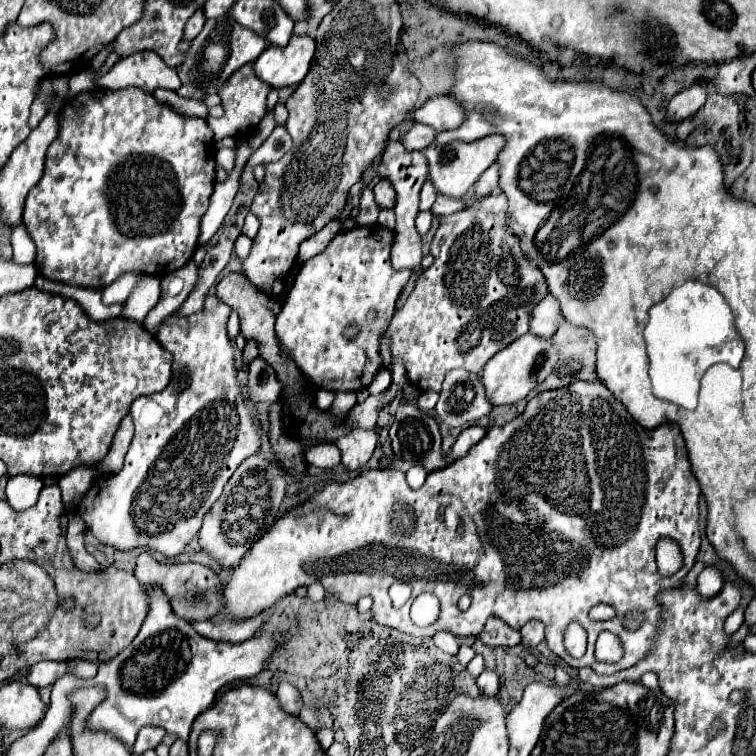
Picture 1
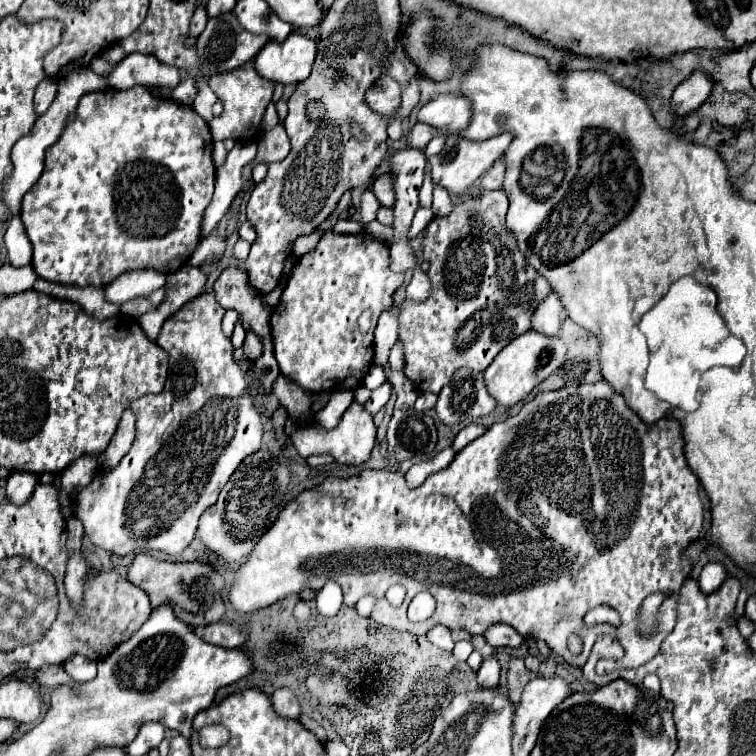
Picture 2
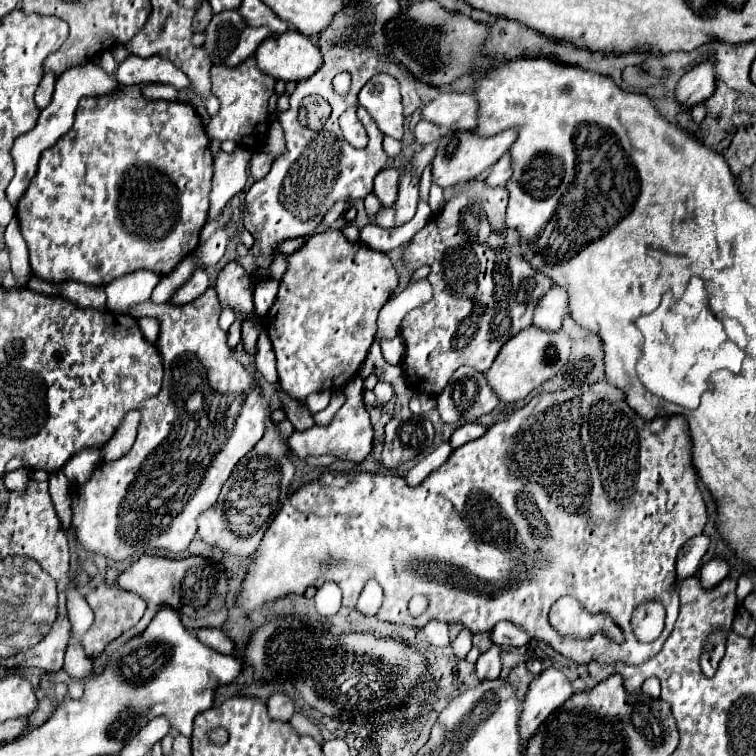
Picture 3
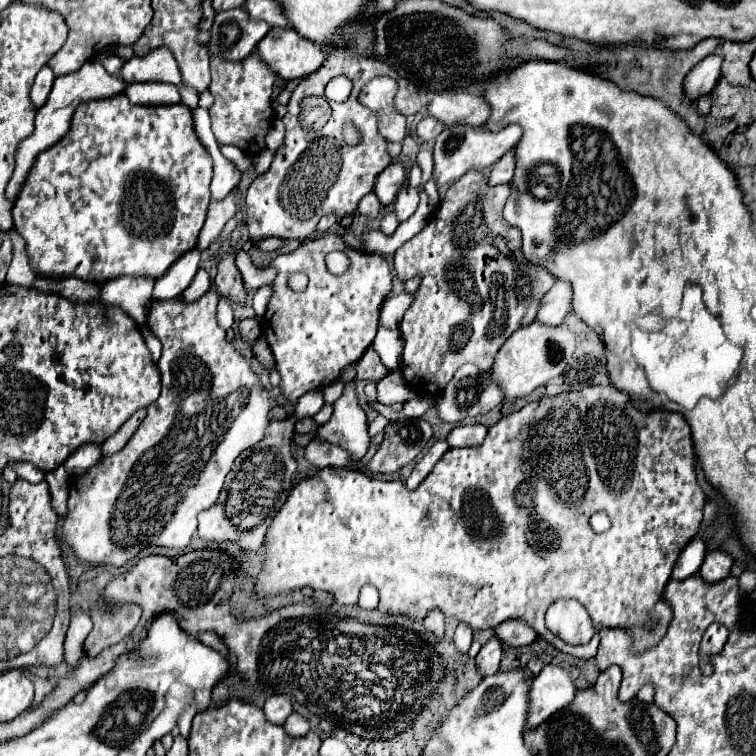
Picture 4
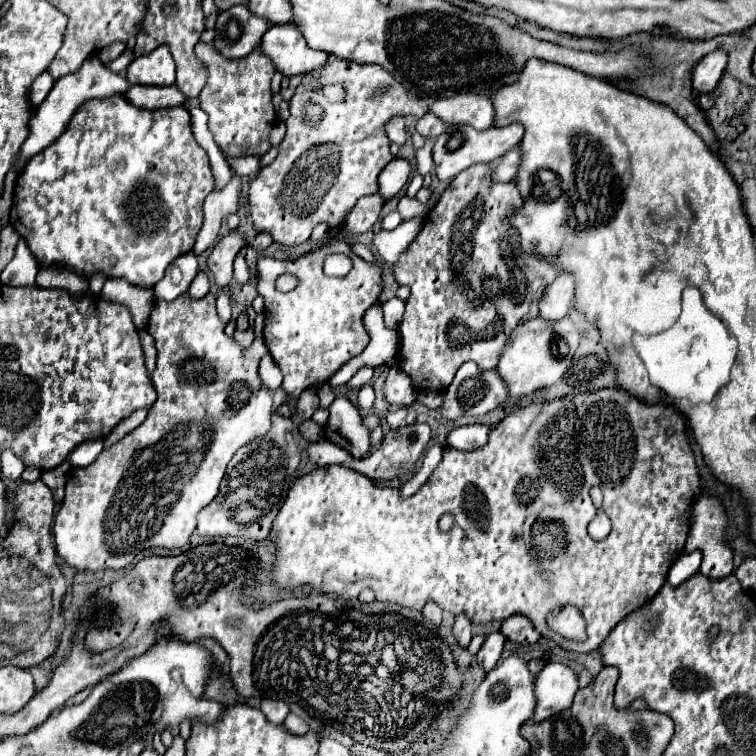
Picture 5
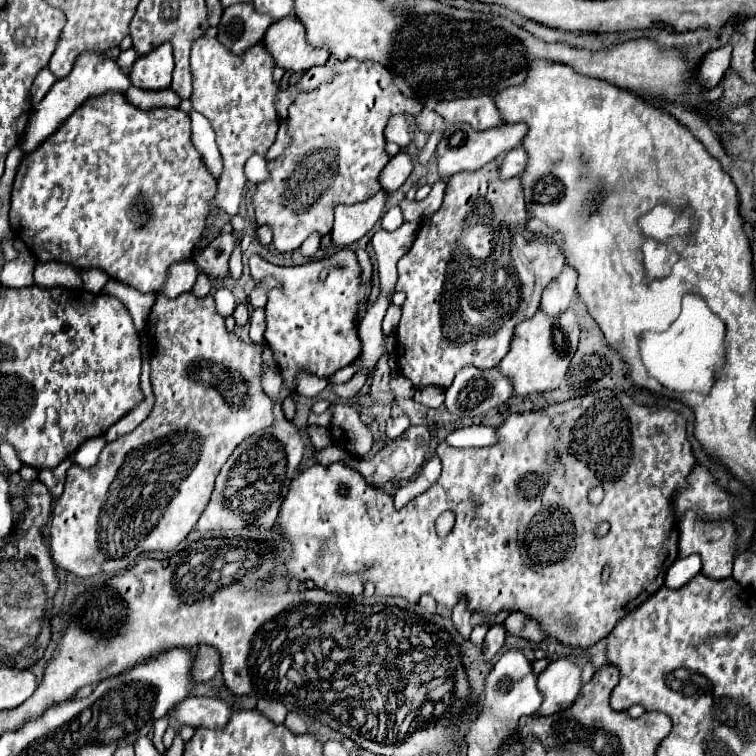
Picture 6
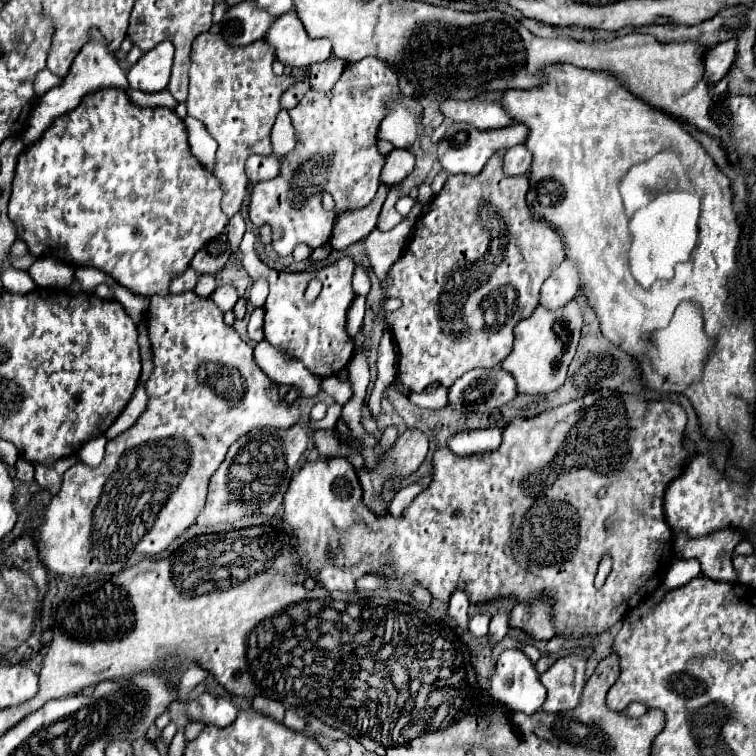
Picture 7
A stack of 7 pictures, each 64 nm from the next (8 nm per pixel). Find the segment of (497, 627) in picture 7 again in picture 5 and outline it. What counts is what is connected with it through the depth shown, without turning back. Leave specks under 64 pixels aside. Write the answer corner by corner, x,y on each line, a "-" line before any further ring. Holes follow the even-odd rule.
492,632
486,636
482,648
478,650
478,660
486,672
490,672
496,666
498,658
502,654
502,648
504,648
504,640
506,638
502,632

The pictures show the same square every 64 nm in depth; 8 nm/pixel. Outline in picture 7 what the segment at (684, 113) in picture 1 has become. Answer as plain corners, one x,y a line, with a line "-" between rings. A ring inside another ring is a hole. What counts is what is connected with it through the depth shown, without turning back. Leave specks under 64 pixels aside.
726,40
706,52
704,78
710,84
716,84
718,80
722,80
726,76
726,72
730,70
730,66
736,60
736,46
738,46
738,40

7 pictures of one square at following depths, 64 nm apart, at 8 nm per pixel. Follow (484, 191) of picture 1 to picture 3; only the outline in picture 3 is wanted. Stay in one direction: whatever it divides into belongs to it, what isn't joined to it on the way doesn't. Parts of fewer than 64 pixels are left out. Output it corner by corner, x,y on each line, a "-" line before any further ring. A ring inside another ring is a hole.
504,154
492,168
490,168
490,174
486,178
486,184
496,188
496,186
504,186
508,180
512,178
512,160
510,160
510,154

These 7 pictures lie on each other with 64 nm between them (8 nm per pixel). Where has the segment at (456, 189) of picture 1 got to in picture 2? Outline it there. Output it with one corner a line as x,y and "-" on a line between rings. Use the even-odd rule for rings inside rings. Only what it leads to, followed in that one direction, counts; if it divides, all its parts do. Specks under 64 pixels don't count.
502,132
494,138
488,138
488,140
482,140
482,142
476,142
476,140
468,140
460,134
450,134
446,138
446,144
444,144
444,150
430,158
430,172
432,172
432,180
434,184
440,184
444,186
448,192
454,192
454,194
462,194
468,186
472,186
498,158
502,158
502,154
506,152
506,148
510,146
512,142
512,134
510,132

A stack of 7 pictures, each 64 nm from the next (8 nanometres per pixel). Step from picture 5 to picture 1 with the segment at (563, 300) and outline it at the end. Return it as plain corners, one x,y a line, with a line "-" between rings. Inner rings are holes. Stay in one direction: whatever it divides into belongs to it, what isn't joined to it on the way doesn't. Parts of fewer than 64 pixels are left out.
548,294
534,310
532,310
532,320
530,320
530,332
542,338
552,338
558,330
560,322
560,304
558,300

